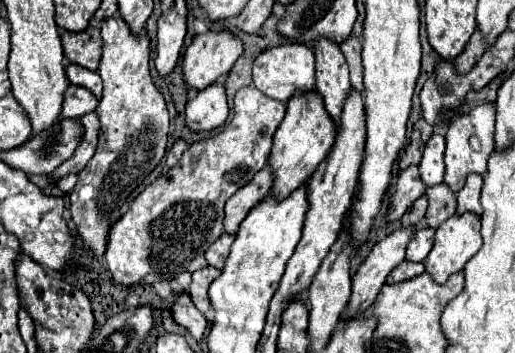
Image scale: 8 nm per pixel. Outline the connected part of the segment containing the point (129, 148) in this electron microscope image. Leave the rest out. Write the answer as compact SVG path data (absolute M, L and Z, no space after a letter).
M119 16L107 18L101 22L101 38L103 38L103 54L97 70L105 88L103 88L103 98L95 108L101 122L99 144L89 164L77 174L79 180L69 194L69 210L73 214L73 222L83 242L83 250L87 250L91 256L105 254L111 226L127 210L127 200L133 194L133 190L149 176L149 172L165 156L165 144L167 144L167 132L169 132L169 112L165 106L165 98L155 88L149 74L149 38L133 36L129 26Z

